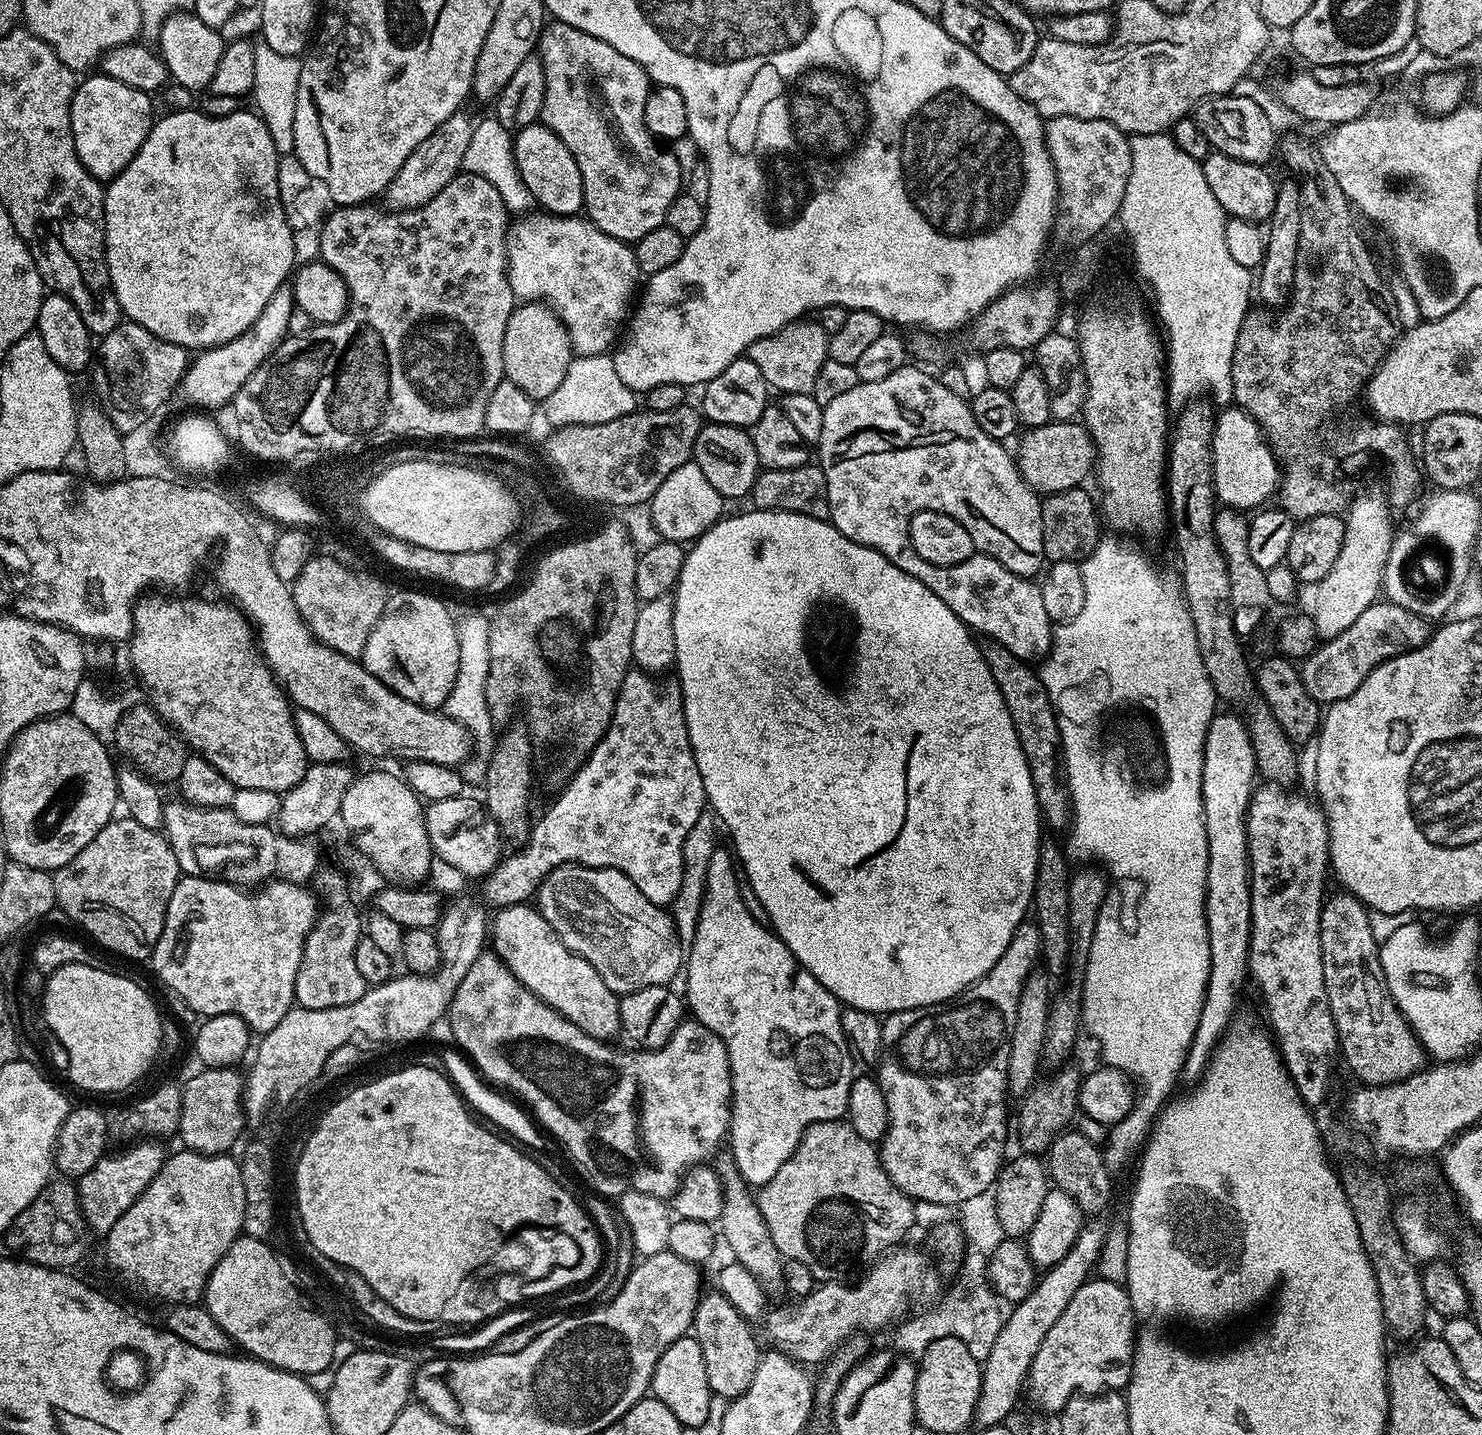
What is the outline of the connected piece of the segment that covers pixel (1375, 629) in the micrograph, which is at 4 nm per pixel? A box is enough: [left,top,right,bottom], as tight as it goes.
[1299,602,1429,706]

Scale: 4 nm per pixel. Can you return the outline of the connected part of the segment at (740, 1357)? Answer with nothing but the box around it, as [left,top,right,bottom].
[691,1290,762,1402]

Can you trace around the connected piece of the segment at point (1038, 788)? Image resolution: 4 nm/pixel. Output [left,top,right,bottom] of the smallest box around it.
[982,642,1072,829]

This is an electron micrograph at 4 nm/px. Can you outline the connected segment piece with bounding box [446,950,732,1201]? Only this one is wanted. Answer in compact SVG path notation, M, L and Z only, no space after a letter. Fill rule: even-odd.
M488 950L480 953L466 978L462 978L446 1020L452 1023L455 1047L475 1065L485 1081L521 1096L519 1099L527 1105L531 1115L544 1128L548 1127L547 1135L568 1151L581 1178L597 1192L597 1197L619 1198L633 1191L667 1201L676 1195L681 1180L691 1169L707 1165L721 1151L720 1143L723 1140L725 1143L729 1135L732 1122L730 1058L722 1038L706 1026L681 1022L666 1046L633 1051L632 1068L620 1068L620 1056L611 1048L611 1043L596 1040L555 1012L547 1002L539 1000L514 978L499 956Z

